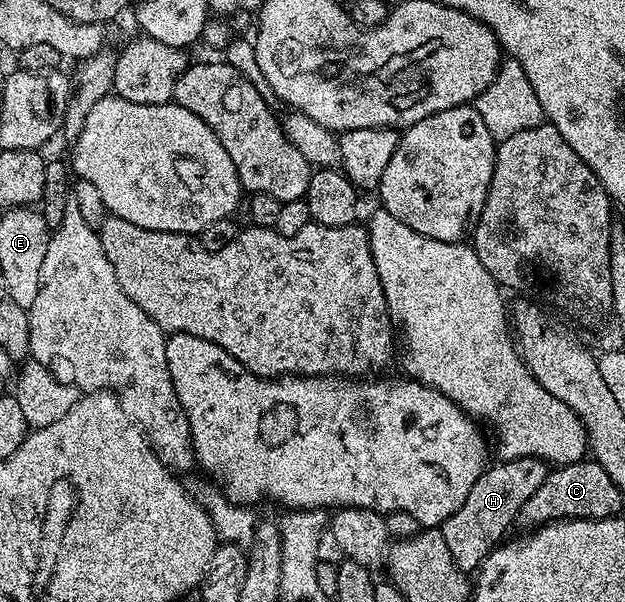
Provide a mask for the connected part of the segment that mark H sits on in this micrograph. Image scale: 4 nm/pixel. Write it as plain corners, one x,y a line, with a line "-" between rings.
519,457
513,461
501,460
500,465
493,464
484,470
484,474
470,487
470,495
466,495
466,503
450,515
443,523
446,547
450,547
450,555
463,573
471,574
479,570
485,559
497,545
505,540
504,532
519,518
522,503
530,499
542,487
546,475
550,471
549,462
540,457

